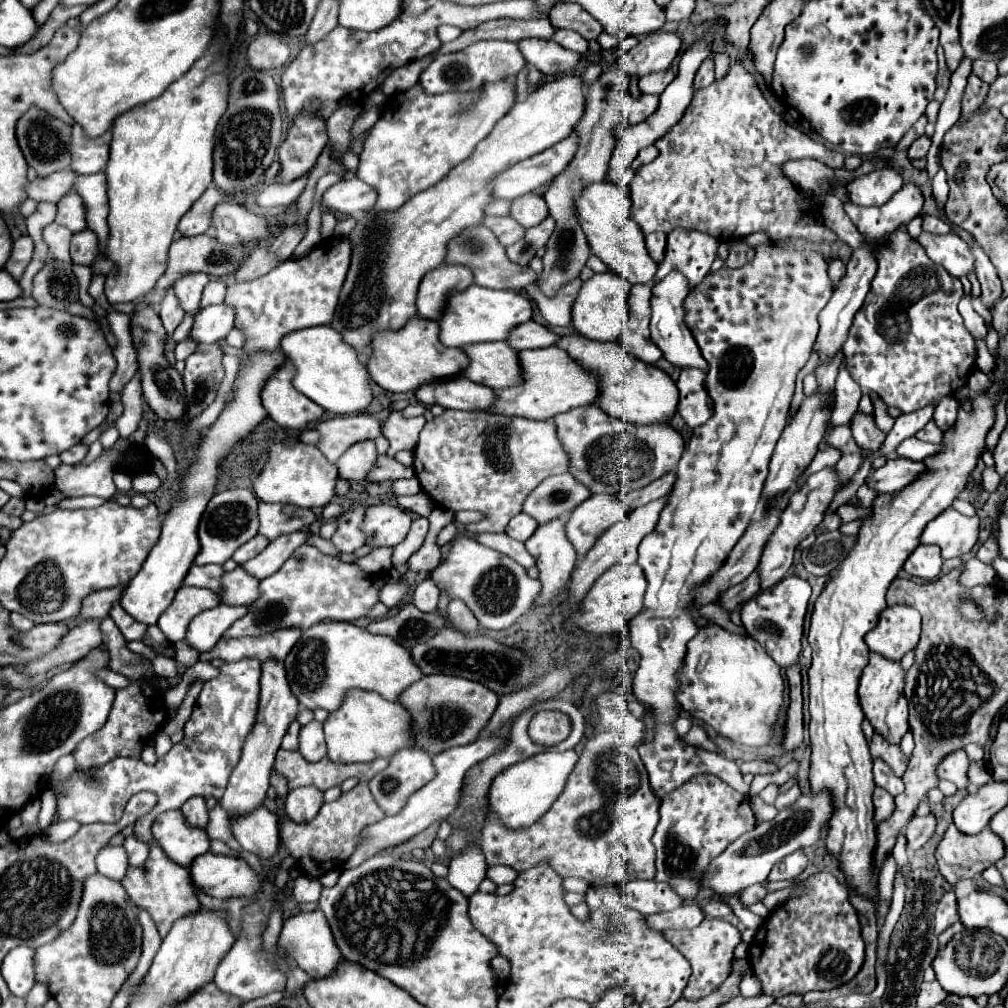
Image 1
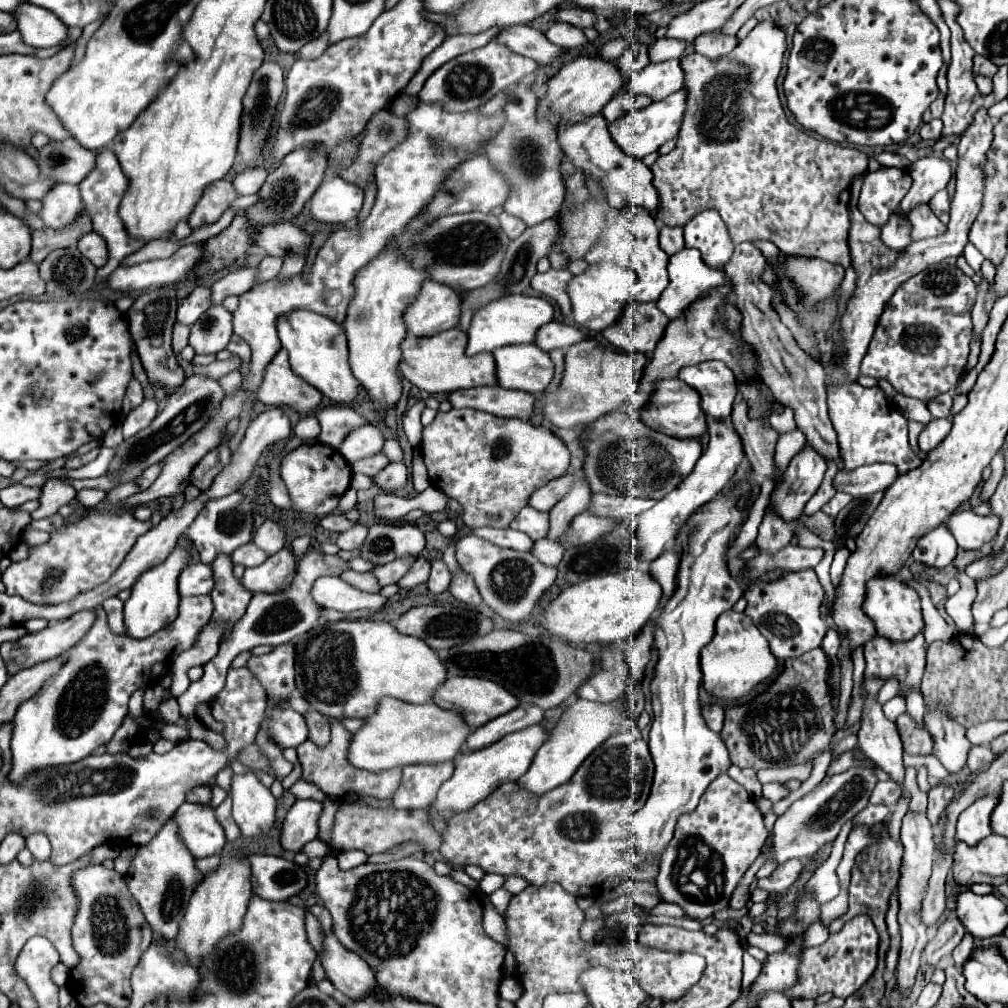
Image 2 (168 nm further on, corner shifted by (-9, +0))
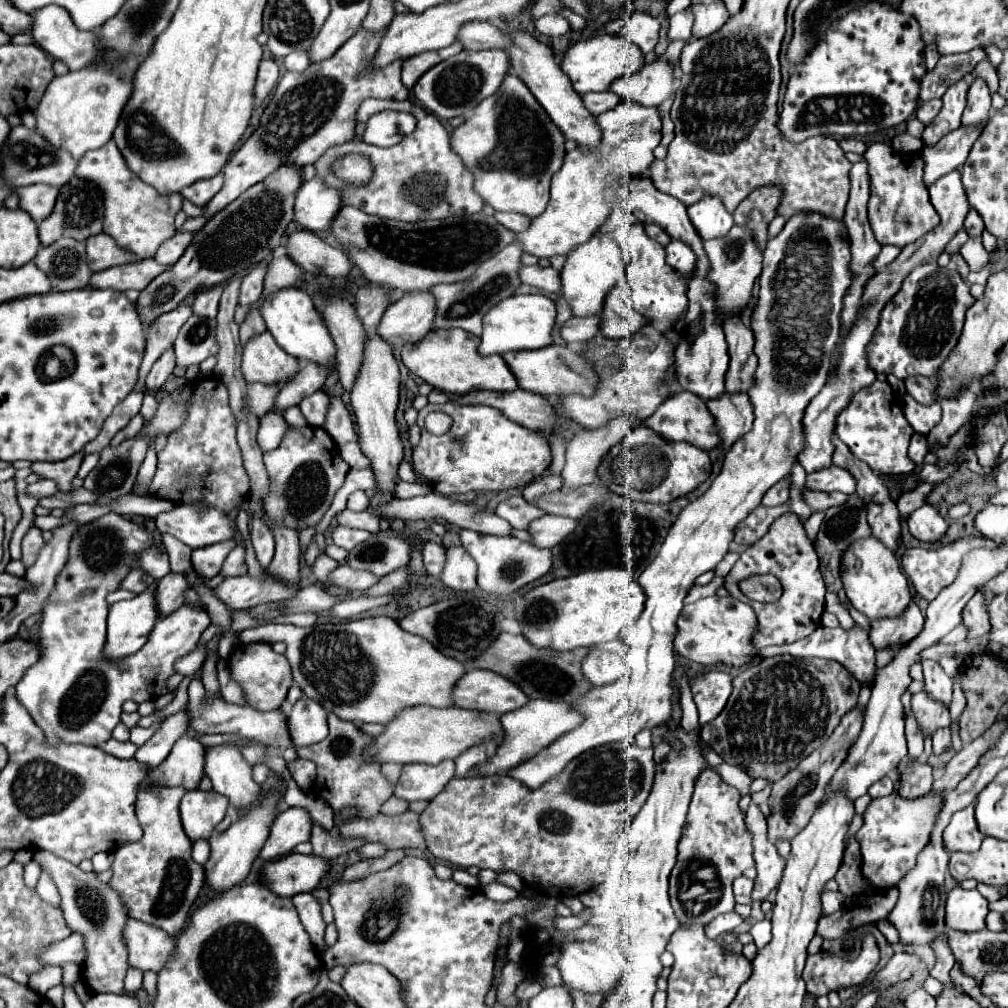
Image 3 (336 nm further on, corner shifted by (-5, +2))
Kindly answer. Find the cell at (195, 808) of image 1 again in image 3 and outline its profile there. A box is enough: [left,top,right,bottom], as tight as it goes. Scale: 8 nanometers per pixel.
[144,736,204,790]

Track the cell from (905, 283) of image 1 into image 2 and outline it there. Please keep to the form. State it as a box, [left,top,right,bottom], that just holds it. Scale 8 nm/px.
[860,262,976,402]

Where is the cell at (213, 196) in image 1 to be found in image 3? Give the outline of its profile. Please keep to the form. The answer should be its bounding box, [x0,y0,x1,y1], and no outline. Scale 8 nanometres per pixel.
[182,174,222,206]

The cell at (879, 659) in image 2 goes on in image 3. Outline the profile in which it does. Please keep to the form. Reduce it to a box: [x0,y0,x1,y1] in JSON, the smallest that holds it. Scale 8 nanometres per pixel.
[868,602,924,650]

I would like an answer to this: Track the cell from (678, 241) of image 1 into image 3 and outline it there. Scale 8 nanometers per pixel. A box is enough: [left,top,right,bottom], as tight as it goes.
[688,198,734,240]

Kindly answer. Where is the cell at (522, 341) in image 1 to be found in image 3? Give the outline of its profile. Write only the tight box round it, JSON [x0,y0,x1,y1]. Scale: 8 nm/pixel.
[562,318,598,344]

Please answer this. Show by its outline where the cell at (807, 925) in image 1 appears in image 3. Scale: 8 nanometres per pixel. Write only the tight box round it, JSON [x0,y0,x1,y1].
[804,934,880,996]

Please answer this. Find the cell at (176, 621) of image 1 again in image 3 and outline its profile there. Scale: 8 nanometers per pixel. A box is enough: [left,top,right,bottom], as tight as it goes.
[14,514,210,746]

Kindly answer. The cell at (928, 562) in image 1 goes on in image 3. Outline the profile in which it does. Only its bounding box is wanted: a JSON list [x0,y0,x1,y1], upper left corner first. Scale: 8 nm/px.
[908,504,948,542]

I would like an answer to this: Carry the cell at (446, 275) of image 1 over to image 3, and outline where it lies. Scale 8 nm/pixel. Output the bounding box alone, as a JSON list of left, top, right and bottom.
[378,292,434,346]

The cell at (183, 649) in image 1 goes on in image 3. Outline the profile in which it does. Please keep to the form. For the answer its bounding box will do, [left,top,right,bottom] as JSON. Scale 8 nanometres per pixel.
[188,680,292,750]

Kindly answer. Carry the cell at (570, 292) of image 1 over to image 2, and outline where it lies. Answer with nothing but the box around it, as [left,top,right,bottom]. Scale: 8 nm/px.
[532,268,572,318]

